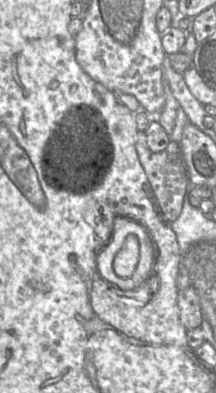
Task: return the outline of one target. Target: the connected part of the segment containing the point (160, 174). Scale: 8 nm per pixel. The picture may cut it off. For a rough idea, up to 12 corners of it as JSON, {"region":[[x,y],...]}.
{"region":[[180,144],[136,150],[164,217],[181,214],[191,186]]}

